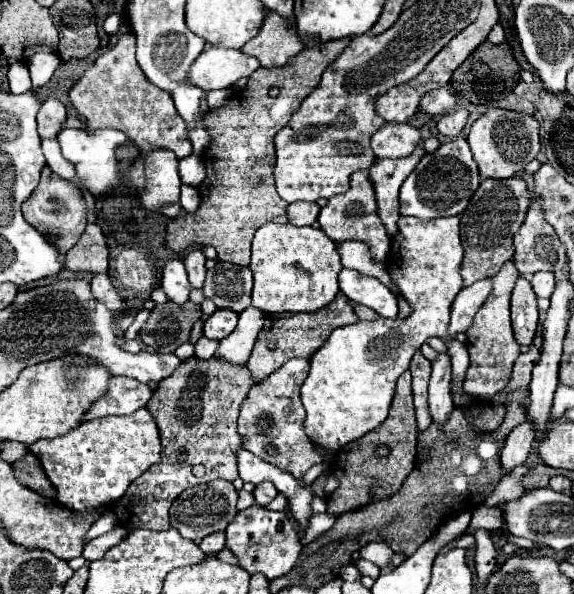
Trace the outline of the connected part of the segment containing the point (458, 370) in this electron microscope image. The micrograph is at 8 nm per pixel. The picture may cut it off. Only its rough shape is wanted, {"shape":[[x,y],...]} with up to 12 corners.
{"shape":[[448,342],[452,378],[460,382],[468,368],[466,344]]}

